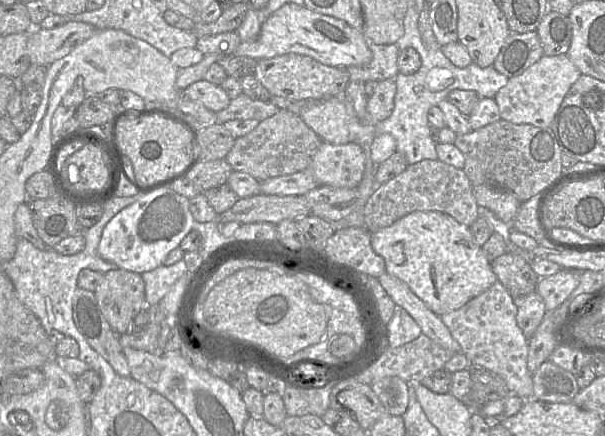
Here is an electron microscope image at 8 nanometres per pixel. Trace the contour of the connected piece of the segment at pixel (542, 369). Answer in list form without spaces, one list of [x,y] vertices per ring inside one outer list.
[[[550,360],[543,362],[533,374],[533,399],[538,401],[571,403],[580,390],[576,376]]]

